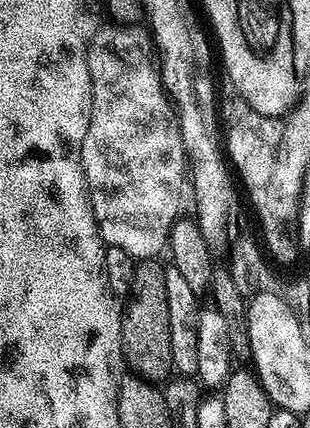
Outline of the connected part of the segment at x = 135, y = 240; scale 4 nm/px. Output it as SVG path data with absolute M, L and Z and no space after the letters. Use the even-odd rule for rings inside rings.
M107 24L97 32L93 38L86 42L88 52L88 67L90 68L90 84L92 85L92 111L90 112L90 124L86 128L86 140L82 140L82 168L88 181L88 199L94 212L94 220L100 229L100 238L105 247L113 246L122 248L122 252L130 252L130 256L137 260L156 260L165 253L168 245L168 237L177 218L181 217L180 193L186 190L186 155L182 144L182 132L180 120L176 116L176 107L172 99L164 91L164 85L160 79L160 67L158 65L158 50L154 45L154 39L147 29L140 24Z

